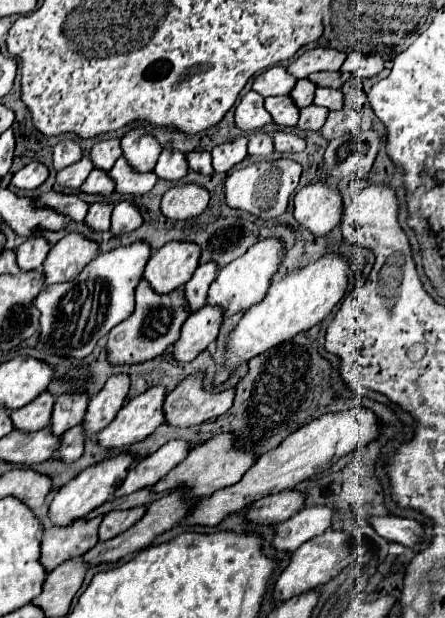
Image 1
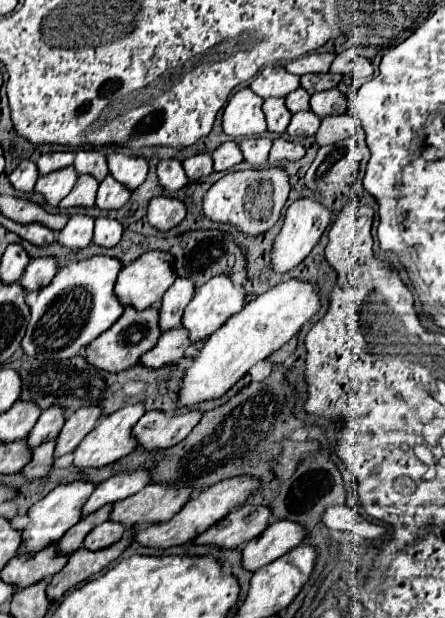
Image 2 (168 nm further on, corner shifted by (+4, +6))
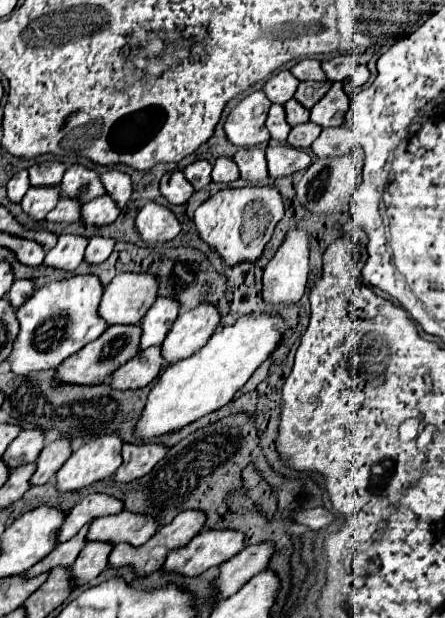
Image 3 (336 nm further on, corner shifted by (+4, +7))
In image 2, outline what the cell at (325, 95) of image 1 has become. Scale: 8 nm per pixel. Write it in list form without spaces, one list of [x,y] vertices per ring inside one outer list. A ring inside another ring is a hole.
[[[338,89],[320,91],[310,97],[310,111],[316,113],[320,119],[324,119],[328,115],[344,113],[344,111],[348,111],[348,105],[350,105],[348,97],[342,95]]]

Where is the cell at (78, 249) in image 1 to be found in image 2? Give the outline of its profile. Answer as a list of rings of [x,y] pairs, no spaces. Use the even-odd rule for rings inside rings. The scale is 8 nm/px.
[[[42,257],[42,259],[32,259],[20,279],[20,285],[24,291],[36,291],[52,281],[56,275],[58,265],[54,257]]]

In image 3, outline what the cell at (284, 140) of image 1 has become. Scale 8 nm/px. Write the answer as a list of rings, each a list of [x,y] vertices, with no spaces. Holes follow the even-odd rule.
[[[268,146],[266,160],[268,160],[268,172],[272,178],[288,176],[310,166],[310,156],[304,150],[298,150],[292,146]]]

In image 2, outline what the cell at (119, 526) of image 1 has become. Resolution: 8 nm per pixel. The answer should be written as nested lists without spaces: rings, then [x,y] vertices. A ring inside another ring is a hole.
[[[106,521],[100,527],[92,529],[92,533],[88,533],[88,537],[84,539],[84,549],[88,551],[100,551],[106,549],[114,543],[118,543],[124,535],[124,525],[116,525],[114,521]]]

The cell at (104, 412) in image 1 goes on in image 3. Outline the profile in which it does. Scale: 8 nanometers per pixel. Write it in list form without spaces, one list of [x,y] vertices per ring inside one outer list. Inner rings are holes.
[[[58,436],[54,442],[46,444],[36,462],[36,472],[30,480],[32,486],[50,482],[50,478],[60,470],[60,466],[68,460],[70,454],[72,454],[72,446],[68,436]]]

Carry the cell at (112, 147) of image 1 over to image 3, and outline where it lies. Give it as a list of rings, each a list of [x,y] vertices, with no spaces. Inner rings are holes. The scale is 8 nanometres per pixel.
[[[72,164],[60,184],[60,194],[78,198],[82,204],[104,194],[104,186],[100,184],[100,176],[96,170],[90,170],[82,164]]]

